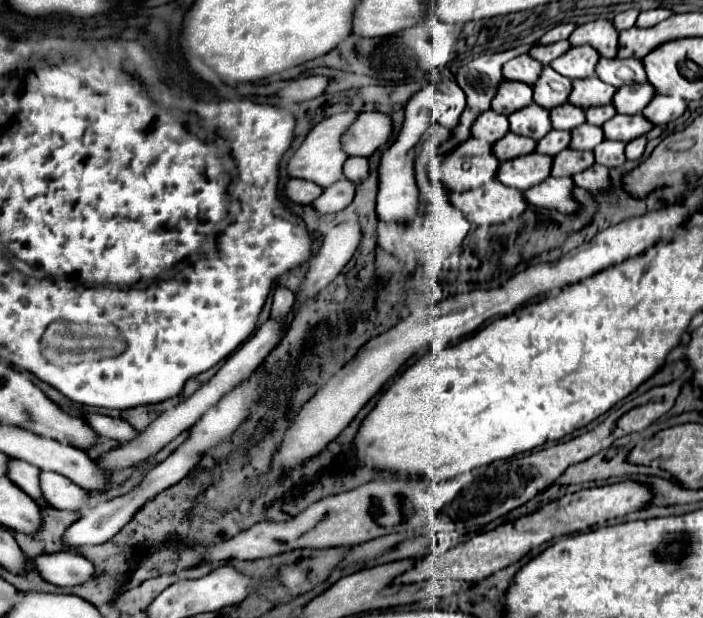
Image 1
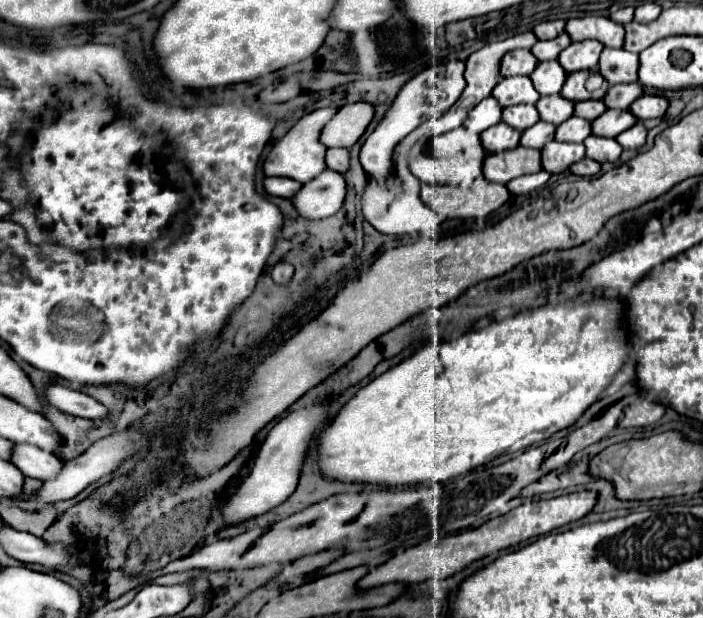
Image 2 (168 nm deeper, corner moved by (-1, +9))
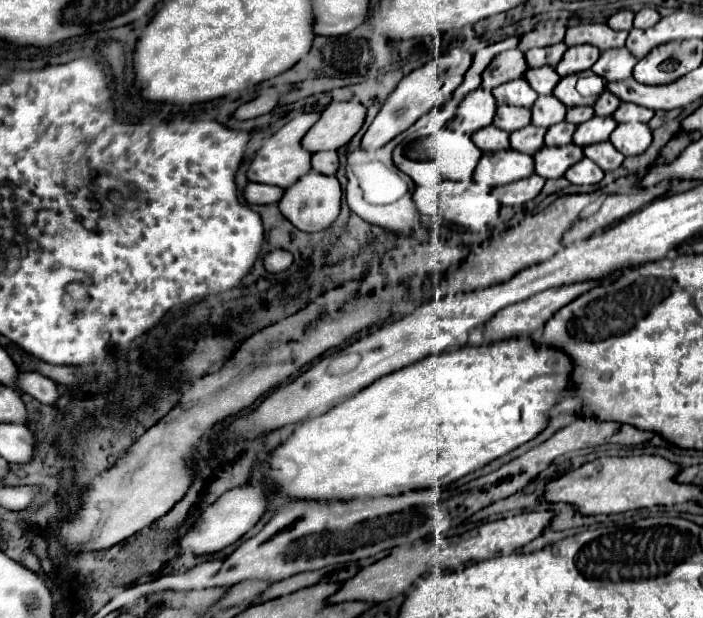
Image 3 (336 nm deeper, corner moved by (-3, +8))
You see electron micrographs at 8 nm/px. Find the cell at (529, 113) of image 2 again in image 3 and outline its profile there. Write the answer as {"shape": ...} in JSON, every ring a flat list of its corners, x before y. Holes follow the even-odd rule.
{"shape":[[498,106,498,112,494,116,494,126,506,132,520,130,528,126,530,122,532,122,532,112,526,108,518,108,518,106]]}

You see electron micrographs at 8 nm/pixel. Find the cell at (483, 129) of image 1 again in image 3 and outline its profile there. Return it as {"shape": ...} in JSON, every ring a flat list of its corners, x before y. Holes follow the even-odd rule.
{"shape":[[478,88,474,90,474,94,462,100,462,106,458,108,456,116,468,116,468,128,480,130,492,124,496,116,496,100,490,92]]}

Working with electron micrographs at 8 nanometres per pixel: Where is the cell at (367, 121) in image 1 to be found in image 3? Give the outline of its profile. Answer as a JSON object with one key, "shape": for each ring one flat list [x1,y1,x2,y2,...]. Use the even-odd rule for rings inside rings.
{"shape":[[332,102,320,116,320,120,302,138,306,150,338,150,348,144,352,136,362,128,366,118,366,106,360,102]]}

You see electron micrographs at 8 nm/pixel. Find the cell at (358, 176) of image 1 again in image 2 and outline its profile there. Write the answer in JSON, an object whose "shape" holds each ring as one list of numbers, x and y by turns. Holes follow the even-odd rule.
{"shape":[[326,149,326,167,336,173,346,173,350,167,348,149]]}

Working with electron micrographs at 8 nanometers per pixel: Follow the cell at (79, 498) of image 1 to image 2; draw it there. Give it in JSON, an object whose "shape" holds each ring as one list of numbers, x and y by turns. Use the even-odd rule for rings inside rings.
{"shape":[[14,443,12,463,26,477,34,477,40,481,54,477,62,469,62,461,54,453,48,453,36,445,24,445,24,443]]}

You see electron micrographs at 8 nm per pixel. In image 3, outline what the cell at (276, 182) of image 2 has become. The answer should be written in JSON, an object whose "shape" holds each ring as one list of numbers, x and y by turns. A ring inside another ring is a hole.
{"shape":[[248,184,244,188,244,198,248,204,274,204,282,198,284,190,270,184]]}

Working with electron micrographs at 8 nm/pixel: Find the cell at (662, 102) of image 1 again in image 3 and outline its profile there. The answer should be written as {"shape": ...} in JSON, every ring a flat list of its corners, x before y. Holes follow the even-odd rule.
{"shape":[[622,102,622,106,612,116,616,118,616,122,648,122,654,116,654,110,632,102]]}

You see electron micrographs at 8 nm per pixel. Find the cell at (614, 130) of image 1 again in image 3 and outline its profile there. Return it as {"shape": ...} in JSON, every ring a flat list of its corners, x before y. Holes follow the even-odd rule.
{"shape":[[594,116,594,118,590,118,590,122,582,122,582,126,576,128,574,144,590,146,590,144,606,142,616,126,618,126,618,122,612,116,608,116,608,118]]}

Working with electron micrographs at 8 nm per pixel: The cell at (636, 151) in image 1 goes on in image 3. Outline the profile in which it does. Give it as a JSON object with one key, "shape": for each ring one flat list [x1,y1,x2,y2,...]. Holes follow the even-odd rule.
{"shape":[[642,122,618,124,614,134,610,134,610,142,624,156,634,156,634,154,642,154,650,146,652,132,650,132,648,124,642,124]]}

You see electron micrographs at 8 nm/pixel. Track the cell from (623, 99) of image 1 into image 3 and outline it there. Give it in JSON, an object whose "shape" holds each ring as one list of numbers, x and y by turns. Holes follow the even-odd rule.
{"shape":[[604,90,604,92,600,94,600,98,596,100,596,104,594,104,594,112,596,112,598,116,612,116,620,104,622,104,622,100,620,100,614,92]]}

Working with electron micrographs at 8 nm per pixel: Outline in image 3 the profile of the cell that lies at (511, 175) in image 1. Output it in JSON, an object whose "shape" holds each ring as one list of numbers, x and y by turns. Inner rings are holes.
{"shape":[[510,148,490,154,484,152,474,170,474,180,494,188,506,182,516,182,518,178,526,178,530,174,534,174,534,158]]}

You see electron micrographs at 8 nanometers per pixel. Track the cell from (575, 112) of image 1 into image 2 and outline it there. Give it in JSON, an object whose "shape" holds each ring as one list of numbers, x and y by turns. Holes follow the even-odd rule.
{"shape":[[552,95,552,97,540,97,536,103,536,109,542,121,552,121,554,125,560,125,568,117,572,117,574,103,564,99,562,95]]}

